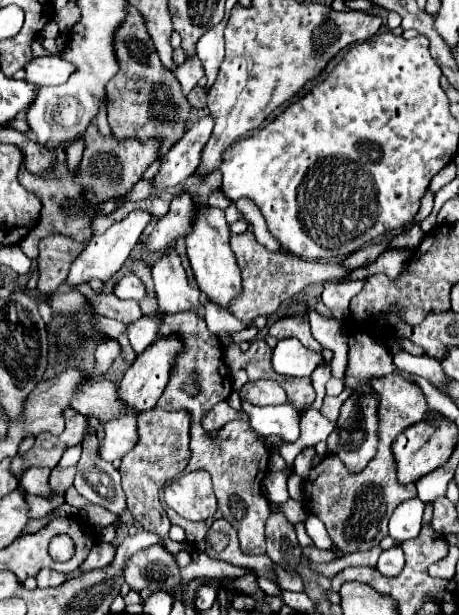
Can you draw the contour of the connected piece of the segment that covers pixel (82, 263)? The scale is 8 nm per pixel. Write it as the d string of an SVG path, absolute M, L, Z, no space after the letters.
M134 209L134 211L128 213L120 223L112 225L106 233L94 235L94 237L90 239L88 247L84 249L84 253L80 253L80 257L72 263L70 275L68 275L66 283L68 283L70 287L76 287L78 283L90 281L92 277L98 277L100 281L106 281L108 277L112 277L114 273L118 273L120 267L124 265L124 261L128 259L130 251L134 249L134 245L140 241L142 231L144 231L146 225L148 225L150 221L154 221L154 219L156 219L156 217L154 217L150 211L146 211L146 209Z

